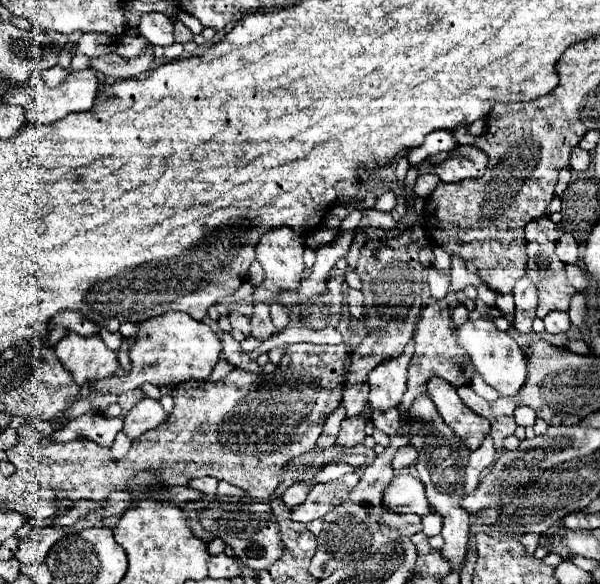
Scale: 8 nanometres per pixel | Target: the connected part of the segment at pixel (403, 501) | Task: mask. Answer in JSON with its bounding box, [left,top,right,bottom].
[384,473,430,517]

